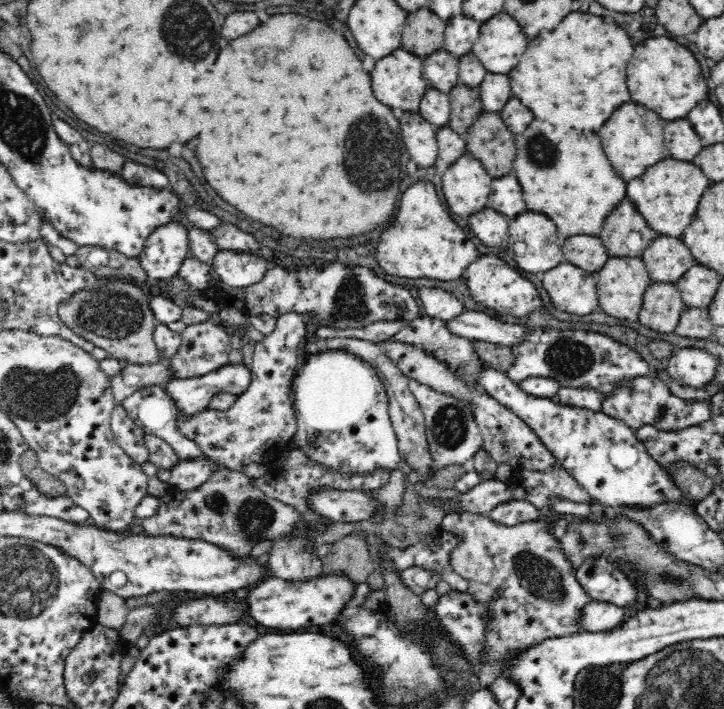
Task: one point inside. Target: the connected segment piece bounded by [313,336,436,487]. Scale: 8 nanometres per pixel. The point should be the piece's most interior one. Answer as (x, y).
(408, 421)

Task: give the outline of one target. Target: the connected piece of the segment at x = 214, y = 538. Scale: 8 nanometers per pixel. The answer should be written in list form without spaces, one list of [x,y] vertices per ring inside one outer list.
[[[222,468],[195,490],[170,489],[159,497],[156,514],[142,519],[148,535],[202,540],[235,552],[240,558],[258,558],[274,538],[298,526],[301,515],[292,507],[270,498],[252,486],[252,480],[238,472]]]

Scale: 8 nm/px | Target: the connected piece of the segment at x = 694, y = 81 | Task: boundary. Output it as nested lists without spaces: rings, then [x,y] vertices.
[[[662,36],[648,38],[640,46],[636,46],[634,56],[628,62],[626,76],[628,76],[628,88],[632,100],[658,112],[664,120],[684,118],[700,100],[708,96],[706,80],[690,50]]]

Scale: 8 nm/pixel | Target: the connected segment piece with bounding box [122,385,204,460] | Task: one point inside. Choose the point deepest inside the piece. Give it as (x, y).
(151, 408)

